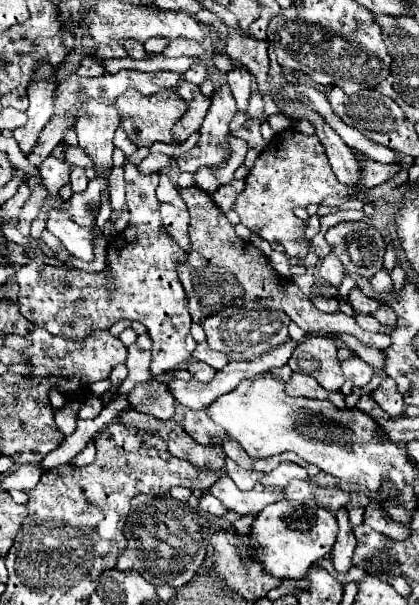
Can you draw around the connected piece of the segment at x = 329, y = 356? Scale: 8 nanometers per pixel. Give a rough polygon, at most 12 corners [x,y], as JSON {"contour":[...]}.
{"contour":[[306,336],[294,348],[292,372],[316,378],[324,390],[344,384],[332,336]]}

